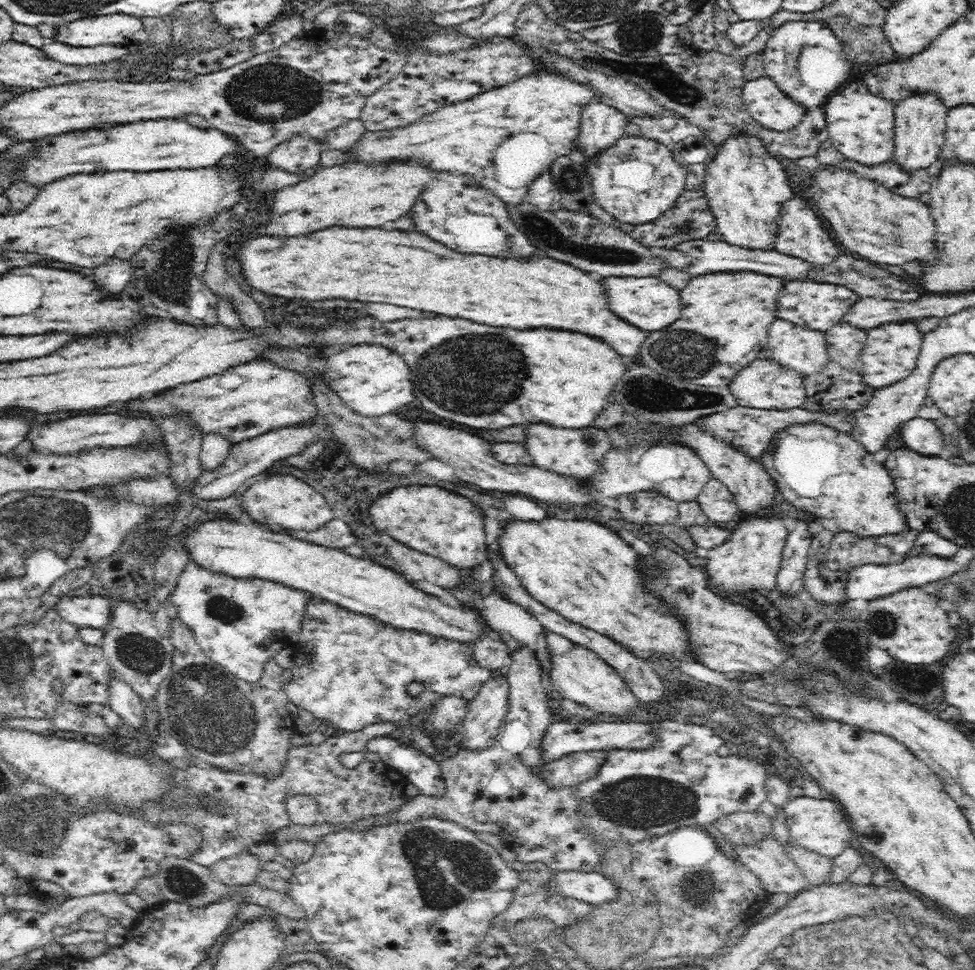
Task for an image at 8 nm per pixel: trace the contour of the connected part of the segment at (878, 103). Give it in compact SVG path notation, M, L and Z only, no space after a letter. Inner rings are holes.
M862 82L850 84L838 96L826 104L826 118L832 144L846 156L864 166L888 164L895 155L894 148L894 110L896 104L870 96Z

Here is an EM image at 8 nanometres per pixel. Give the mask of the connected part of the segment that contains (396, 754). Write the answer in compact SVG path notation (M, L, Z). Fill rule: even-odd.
M378 736L367 745L367 751L376 752L384 764L404 774L420 792L441 792L444 783L439 766L419 749L387 736Z

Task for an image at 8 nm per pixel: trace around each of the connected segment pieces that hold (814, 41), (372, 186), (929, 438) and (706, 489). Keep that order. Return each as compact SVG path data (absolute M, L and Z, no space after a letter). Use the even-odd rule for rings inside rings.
M789 21L772 28L765 48L760 51L760 57L764 74L772 79L772 82L786 95L788 100L799 105L804 111L824 106L828 98L840 92L840 88L844 88L844 84L848 82L848 72L850 72L848 62L850 61L843 52L843 46L824 23Z
M356 164L342 168L322 168L316 176L274 194L274 202L270 204L270 218L262 226L262 236L296 238L310 236L330 226L384 226L384 222L400 218L412 206L412 200L428 178L428 170L408 164L396 164L388 168L364 168Z
M913 418L901 428L905 446L922 456L938 457L945 450L945 436L933 420Z
M710 477L696 497L702 512L709 518L709 522L722 525L736 519L739 515L737 504L733 501L730 491L720 480Z

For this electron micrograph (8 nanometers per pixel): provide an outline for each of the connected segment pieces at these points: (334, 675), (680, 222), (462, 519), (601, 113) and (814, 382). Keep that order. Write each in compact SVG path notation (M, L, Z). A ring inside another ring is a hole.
M312 595L307 605L302 640L298 642L300 652L296 653L294 676L286 682L284 688L288 699L296 708L308 710L317 718L317 723L327 722L332 728L338 728L338 733L357 732L377 723L394 725L394 722L410 720L423 712L424 708L434 706L444 696L454 696L465 701L474 700L483 684L494 675L476 662L472 643L452 643L433 638L426 633L404 632L400 628L392 628L390 624L378 626L376 620L372 628L366 620L368 616L351 612L320 599L318 595ZM414 681L424 686L417 696L411 696L406 691L406 686Z
M704 166L701 168L695 167L694 170L694 180L690 179L692 176L685 176L685 183L682 192L675 198L674 205L670 208L674 208L674 212L664 211L660 216L654 218L650 222L643 222L642 224L626 224L625 222L620 222L620 220L614 220L614 217L594 200L591 203L588 212L592 216L602 218L610 224L615 224L620 226L622 230L628 230L632 232L636 237L636 240L640 240L644 247L654 248L654 250L672 250L672 248L678 247L682 242L687 242L687 240L700 240L704 239L708 234L715 232L714 226L716 226L715 216L710 208L710 203L708 202L708 195L704 188L704 181L707 172Z
M400 486L388 490L386 494L374 498L368 504L368 516L374 528L380 534L388 534L396 542L432 554L450 566L460 570L468 570L484 560L484 532L482 532L482 516L478 514L476 506L452 492L446 492L438 486Z
M586 102L580 114L579 138L586 155L591 155L599 148L606 148L617 138L624 136L624 126L629 117L602 102Z
M832 360L824 366L824 370L820 374L816 373L814 376L806 378L804 384L806 384L806 392L808 392L808 400L804 404L804 410L808 412L824 412L827 414L840 414L840 412L852 414L853 412L866 408L866 405L877 389L871 384L868 384L866 379L862 378L862 374L850 372L848 368L840 368L838 362L832 362Z

